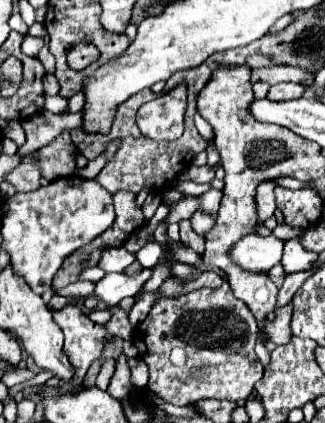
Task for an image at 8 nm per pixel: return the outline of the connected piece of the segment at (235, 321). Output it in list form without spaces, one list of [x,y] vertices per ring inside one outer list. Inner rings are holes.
[[[227,283],[217,289],[199,289],[175,299],[163,297],[149,311],[147,319],[135,327],[133,343],[139,349],[141,359],[149,365],[149,389],[161,399],[173,405],[193,405],[199,399],[229,399],[239,401],[247,399],[253,385],[263,377],[263,365],[255,355],[257,339],[257,319],[249,313],[249,307],[233,297],[233,291]],[[173,349],[181,349],[179,357],[173,359]]]

